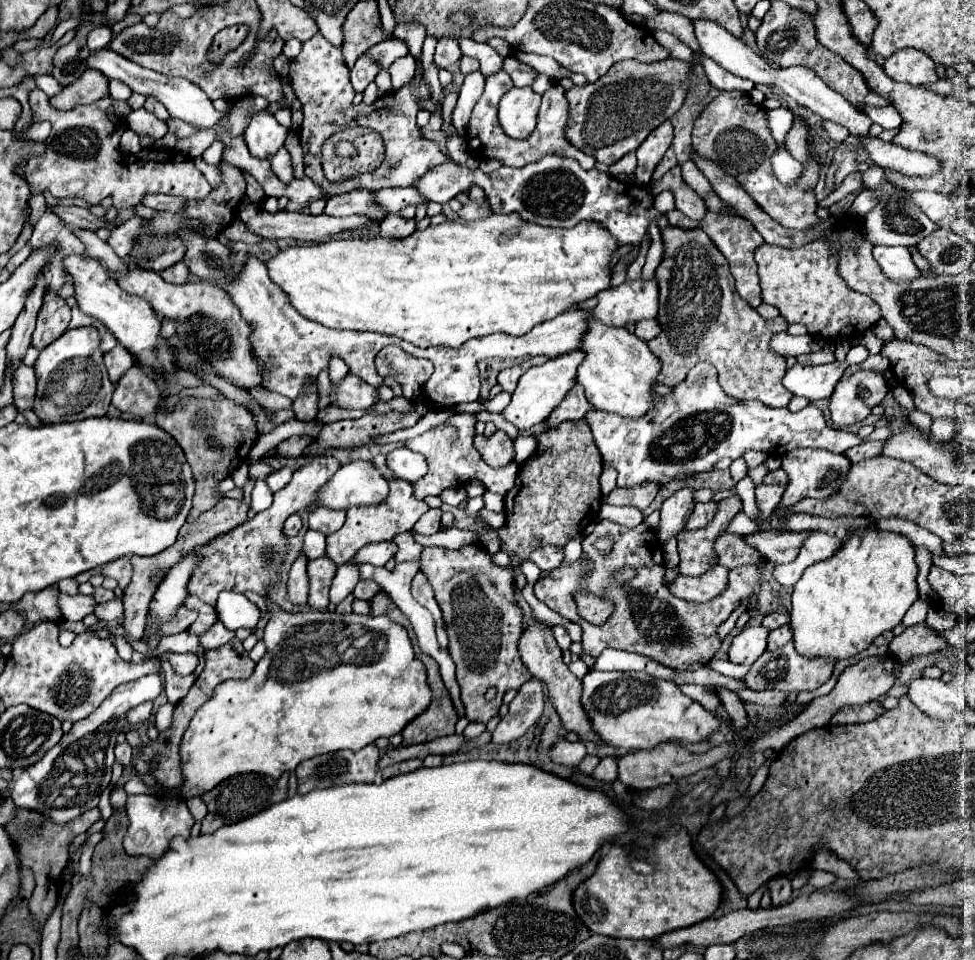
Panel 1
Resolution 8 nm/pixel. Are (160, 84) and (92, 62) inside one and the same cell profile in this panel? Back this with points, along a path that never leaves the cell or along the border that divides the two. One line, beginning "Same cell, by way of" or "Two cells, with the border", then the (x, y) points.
Same cell, by way of (148, 86)

